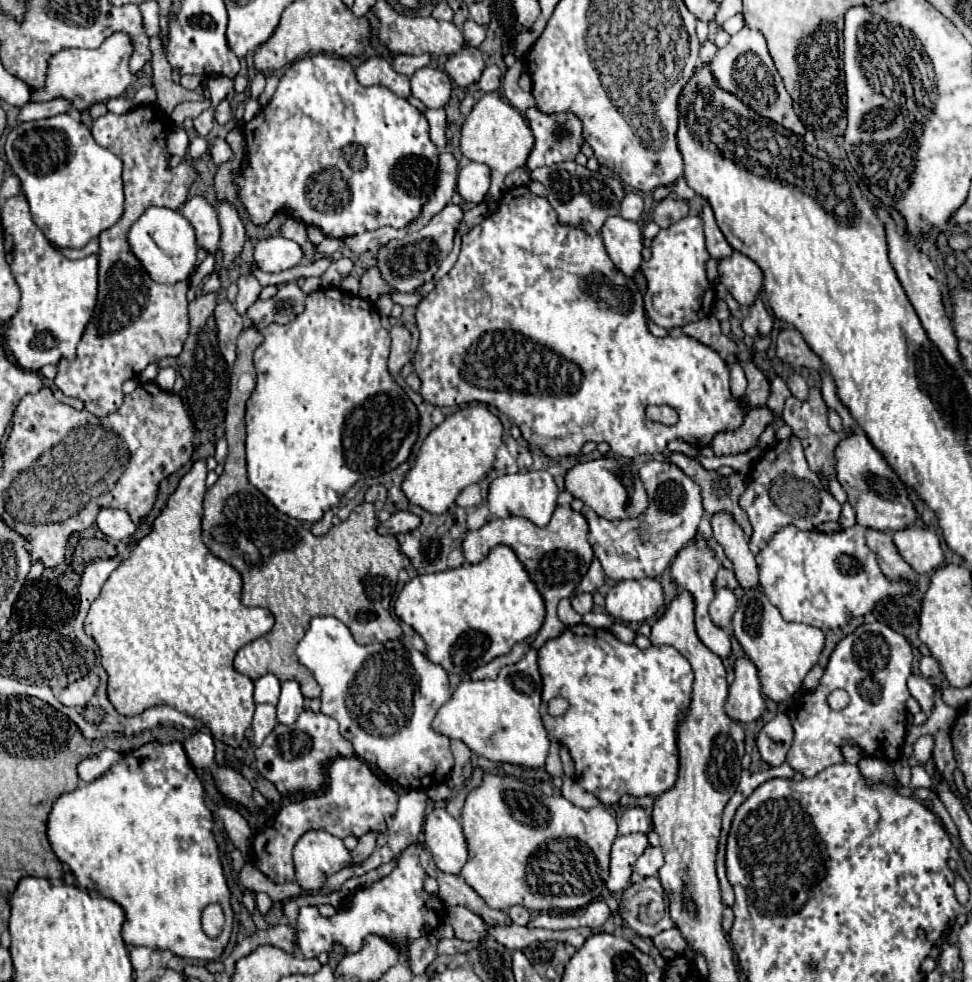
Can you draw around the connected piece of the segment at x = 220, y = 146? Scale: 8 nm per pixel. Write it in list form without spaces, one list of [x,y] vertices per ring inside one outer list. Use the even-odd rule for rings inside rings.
[[[222,137],[210,139],[208,145],[210,145],[210,157],[212,157],[214,163],[222,163],[222,161],[226,161],[226,159],[232,157],[232,151],[230,151],[228,143]]]

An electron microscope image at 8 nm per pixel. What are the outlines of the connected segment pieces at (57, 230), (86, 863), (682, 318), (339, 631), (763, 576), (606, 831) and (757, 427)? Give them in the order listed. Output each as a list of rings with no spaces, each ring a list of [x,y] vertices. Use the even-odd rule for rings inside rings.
[[[62,113],[56,117],[20,123],[6,135],[6,161],[22,183],[22,191],[30,203],[32,219],[44,237],[56,247],[80,249],[90,239],[98,237],[104,227],[112,227],[124,211],[124,193],[122,193],[122,161],[100,147],[90,129],[86,129],[78,119]]]
[[[154,739],[122,753],[118,763],[114,763],[102,777],[60,795],[52,805],[46,827],[56,857],[72,869],[78,885],[98,891],[124,909],[124,943],[160,951],[170,949],[174,955],[190,959],[220,959],[232,931],[230,891],[220,865],[218,845],[212,835],[212,813],[206,809],[202,783],[180,741],[164,743]],[[212,903],[220,903],[226,917],[222,933],[216,939],[210,939],[200,925],[204,907]]]
[[[684,217],[680,223],[674,223],[668,229],[660,229],[660,233],[652,239],[652,257],[642,261],[642,273],[648,281],[646,291],[646,315],[660,327],[674,329],[704,315],[712,313],[712,305],[716,299],[714,285],[706,279],[706,259],[708,259],[704,229],[700,217]]]
[[[336,617],[312,619],[304,639],[296,647],[296,657],[306,669],[312,671],[318,685],[322,687],[320,711],[340,723],[340,735],[352,743],[358,757],[368,763],[376,763],[390,779],[408,789],[430,789],[448,777],[454,763],[450,739],[432,731],[430,727],[438,709],[452,695],[448,673],[440,665],[430,663],[419,651],[412,652],[412,647],[406,647],[402,641],[358,645],[350,629]]]
[[[786,525],[776,531],[768,545],[756,555],[760,585],[770,603],[778,607],[786,621],[806,623],[822,631],[844,627],[856,615],[868,615],[872,607],[888,595],[902,595],[914,589],[912,583],[888,583],[876,555],[866,545],[864,527],[854,525],[836,533],[802,531]]]
[[[484,775],[482,783],[480,783],[476,789],[472,789],[470,795],[466,797],[466,803],[464,803],[464,807],[462,807],[462,817],[460,817],[460,819],[462,819],[462,831],[464,831],[464,837],[466,837],[466,843],[468,843],[468,861],[466,861],[466,865],[462,867],[460,877],[462,877],[492,909],[510,909],[510,907],[514,907],[514,905],[522,905],[522,907],[526,907],[528,911],[550,911],[550,909],[576,911],[576,909],[580,909],[580,907],[586,907],[586,905],[592,903],[594,899],[600,899],[600,897],[602,897],[602,893],[604,893],[604,873],[602,873],[602,871],[604,871],[604,869],[602,869],[602,865],[598,865],[598,863],[604,863],[604,861],[600,861],[598,857],[610,857],[612,841],[614,841],[616,835],[618,835],[618,833],[616,833],[616,819],[614,819],[614,815],[612,815],[606,807],[598,805],[598,807],[592,807],[592,809],[582,809],[582,807],[572,805],[572,803],[570,803],[568,799],[564,799],[560,793],[548,797],[548,795],[544,795],[540,789],[536,789],[534,785],[522,783],[522,781],[514,779],[514,777],[508,777],[508,775],[504,775],[504,777],[500,777],[500,775]],[[540,847],[544,849],[544,855],[554,853],[554,857],[544,857],[544,855],[540,855],[540,853],[538,853]]]
[[[768,407],[748,409],[744,423],[734,431],[722,431],[712,439],[712,449],[716,455],[738,455],[756,447],[758,437],[766,429],[766,425],[774,419]]]

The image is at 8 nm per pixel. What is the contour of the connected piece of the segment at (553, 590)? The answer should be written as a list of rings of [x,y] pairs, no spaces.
[[[556,507],[550,523],[546,527],[536,527],[532,521],[524,517],[506,517],[506,519],[492,519],[478,531],[466,531],[462,541],[462,555],[466,563],[480,563],[488,551],[496,545],[508,545],[524,569],[528,571],[532,583],[536,585],[538,593],[544,599],[546,605],[546,617],[544,625],[540,627],[536,639],[532,641],[532,649],[540,649],[548,639],[554,639],[564,631],[564,625],[556,617],[558,601],[564,597],[570,597],[574,589],[578,587],[580,579],[586,575],[590,563],[592,563],[592,547],[586,539],[588,535],[588,523],[582,513],[572,511],[570,507]]]

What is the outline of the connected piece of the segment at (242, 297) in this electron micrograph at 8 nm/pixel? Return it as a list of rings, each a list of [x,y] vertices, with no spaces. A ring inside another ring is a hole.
[[[240,275],[238,279],[238,297],[236,297],[236,311],[240,315],[244,315],[244,311],[257,301],[262,287],[258,285],[258,281],[252,277],[252,275]]]

